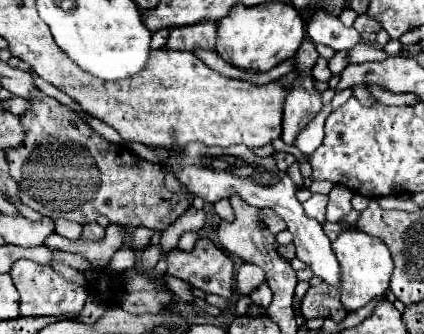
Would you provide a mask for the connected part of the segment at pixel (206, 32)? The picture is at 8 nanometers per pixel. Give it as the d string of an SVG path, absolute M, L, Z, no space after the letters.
M201 22L201 24L171 28L167 48L189 50L189 52L195 48L209 48L215 52L215 24Z

